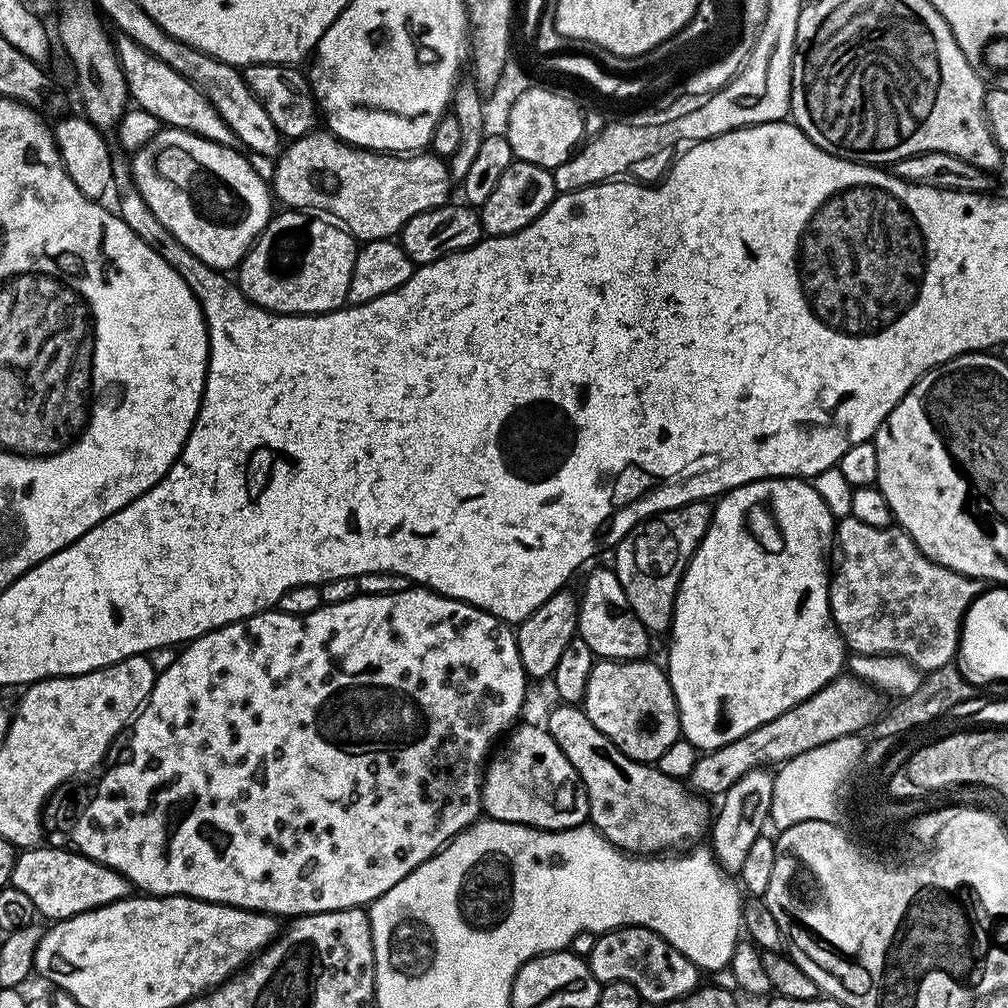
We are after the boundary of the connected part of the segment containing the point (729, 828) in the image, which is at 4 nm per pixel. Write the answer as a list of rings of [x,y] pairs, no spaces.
[[[755,768],[748,774],[742,774],[730,790],[726,790],[719,801],[720,809],[715,809],[714,819],[710,824],[710,847],[716,856],[716,863],[721,864],[724,871],[729,874],[739,874],[742,870],[742,862],[746,853],[750,851],[750,845],[754,838],[758,838],[765,831],[772,810],[774,798],[773,773],[768,768]]]

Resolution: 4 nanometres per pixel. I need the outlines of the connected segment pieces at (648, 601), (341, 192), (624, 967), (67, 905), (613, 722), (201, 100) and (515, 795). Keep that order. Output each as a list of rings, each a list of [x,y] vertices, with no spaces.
[[[696,500],[692,504],[683,504],[681,508],[658,512],[635,524],[616,545],[616,577],[622,582],[632,613],[648,627],[649,633],[667,633],[671,629],[676,591],[690,558],[706,534],[712,520],[712,509],[711,503]]]
[[[313,130],[293,139],[275,157],[276,169],[270,175],[270,188],[275,199],[292,210],[315,210],[327,214],[352,233],[357,241],[387,240],[395,237],[414,218],[423,212],[449,203],[454,187],[447,163],[441,157],[425,150],[415,154],[381,154],[367,148],[346,144],[327,130]]]
[[[625,926],[599,933],[594,942],[594,950],[586,959],[594,978],[598,978],[601,985],[619,980],[630,982],[630,986],[638,990],[645,1005],[663,1006],[666,1002],[674,1002],[678,998],[689,996],[702,984],[701,969],[690,962],[686,954],[674,950],[674,946],[670,946],[649,928]]]
[[[44,847],[25,848],[17,855],[10,884],[11,887],[22,890],[22,894],[26,894],[26,898],[30,898],[30,902],[34,902],[37,913],[43,919],[45,916],[48,922],[69,920],[71,916],[125,900],[130,895],[129,882],[121,872],[116,872],[113,868],[106,867],[105,864],[94,862],[89,856],[83,856],[82,853],[69,850],[67,847],[65,847],[66,849]]]
[[[597,659],[590,670],[590,682],[586,682],[586,694],[582,701],[585,714],[626,754],[631,760],[642,764],[652,764],[675,740],[681,739],[680,711],[674,698],[674,690],[668,681],[668,673],[663,667],[651,664],[651,659],[643,660],[601,660]]]
[[[117,35],[114,40],[116,53],[122,66],[122,74],[126,78],[128,95],[134,101],[135,107],[144,108],[150,114],[160,119],[161,125],[170,128],[181,128],[183,132],[192,132],[216,144],[227,148],[236,148],[238,141],[234,130],[222,122],[218,110],[204,97],[203,92],[196,89],[182,74],[170,70],[166,62],[151,56],[134,38]]]
[[[523,724],[507,733],[504,749],[497,751],[483,769],[484,784],[480,788],[483,811],[494,820],[545,828],[548,832],[581,827],[588,820],[588,795],[578,770],[570,766],[570,758],[562,754],[547,727]]]

